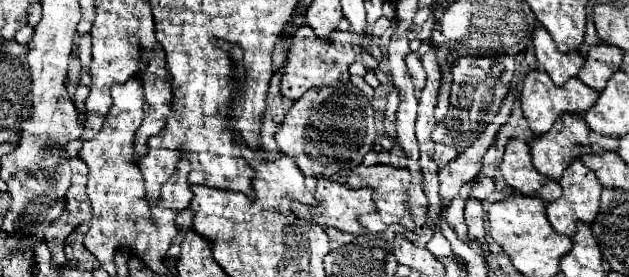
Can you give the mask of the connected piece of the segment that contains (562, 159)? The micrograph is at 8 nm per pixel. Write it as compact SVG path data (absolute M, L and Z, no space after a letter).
M564 112L546 134L534 136L530 140L530 154L536 170L560 180L560 174L572 158L580 154L590 154L588 126L582 116Z

